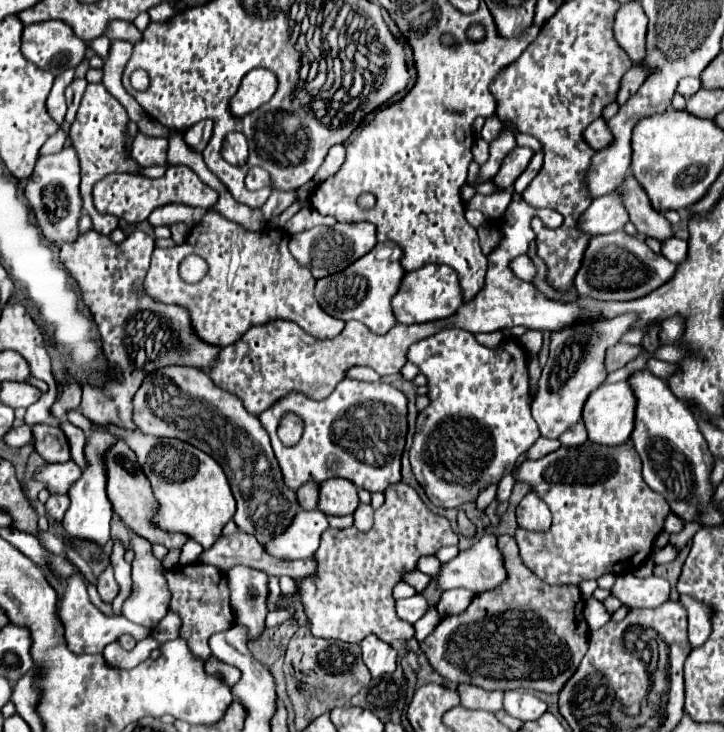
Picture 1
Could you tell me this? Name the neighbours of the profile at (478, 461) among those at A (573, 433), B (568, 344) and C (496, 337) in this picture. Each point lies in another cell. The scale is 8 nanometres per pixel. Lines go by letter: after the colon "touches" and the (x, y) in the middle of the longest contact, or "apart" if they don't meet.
A: apart
B: touches (533, 417)
C: touches (486, 345)

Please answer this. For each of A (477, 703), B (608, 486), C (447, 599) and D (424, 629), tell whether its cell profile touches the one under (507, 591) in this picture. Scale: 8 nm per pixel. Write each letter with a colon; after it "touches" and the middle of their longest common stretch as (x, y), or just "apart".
A: touches (481, 687)
B: touches (533, 572)
C: touches (462, 611)
D: touches (432, 631)

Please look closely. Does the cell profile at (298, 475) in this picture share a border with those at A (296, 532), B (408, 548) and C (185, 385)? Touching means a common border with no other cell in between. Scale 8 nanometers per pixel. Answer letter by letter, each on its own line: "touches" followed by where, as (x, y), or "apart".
A: apart
B: touches (390, 485)
C: touches (277, 460)

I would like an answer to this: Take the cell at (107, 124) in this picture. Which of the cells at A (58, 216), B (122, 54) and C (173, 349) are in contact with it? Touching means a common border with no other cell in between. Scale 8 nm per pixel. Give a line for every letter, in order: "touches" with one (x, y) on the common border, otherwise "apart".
A: touches (80, 177)
B: touches (116, 99)
C: touches (100, 233)

